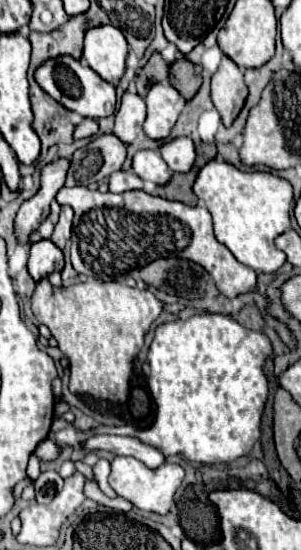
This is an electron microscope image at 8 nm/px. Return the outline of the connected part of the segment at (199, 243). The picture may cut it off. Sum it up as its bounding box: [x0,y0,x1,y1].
[55,185,257,297]

